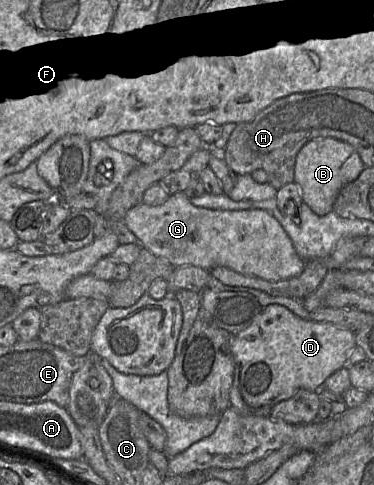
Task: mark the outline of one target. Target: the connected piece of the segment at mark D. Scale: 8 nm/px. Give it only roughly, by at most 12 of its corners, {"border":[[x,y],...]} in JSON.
{"border":[[265,306],[231,336],[230,406],[270,416],[347,366],[348,329]]}

